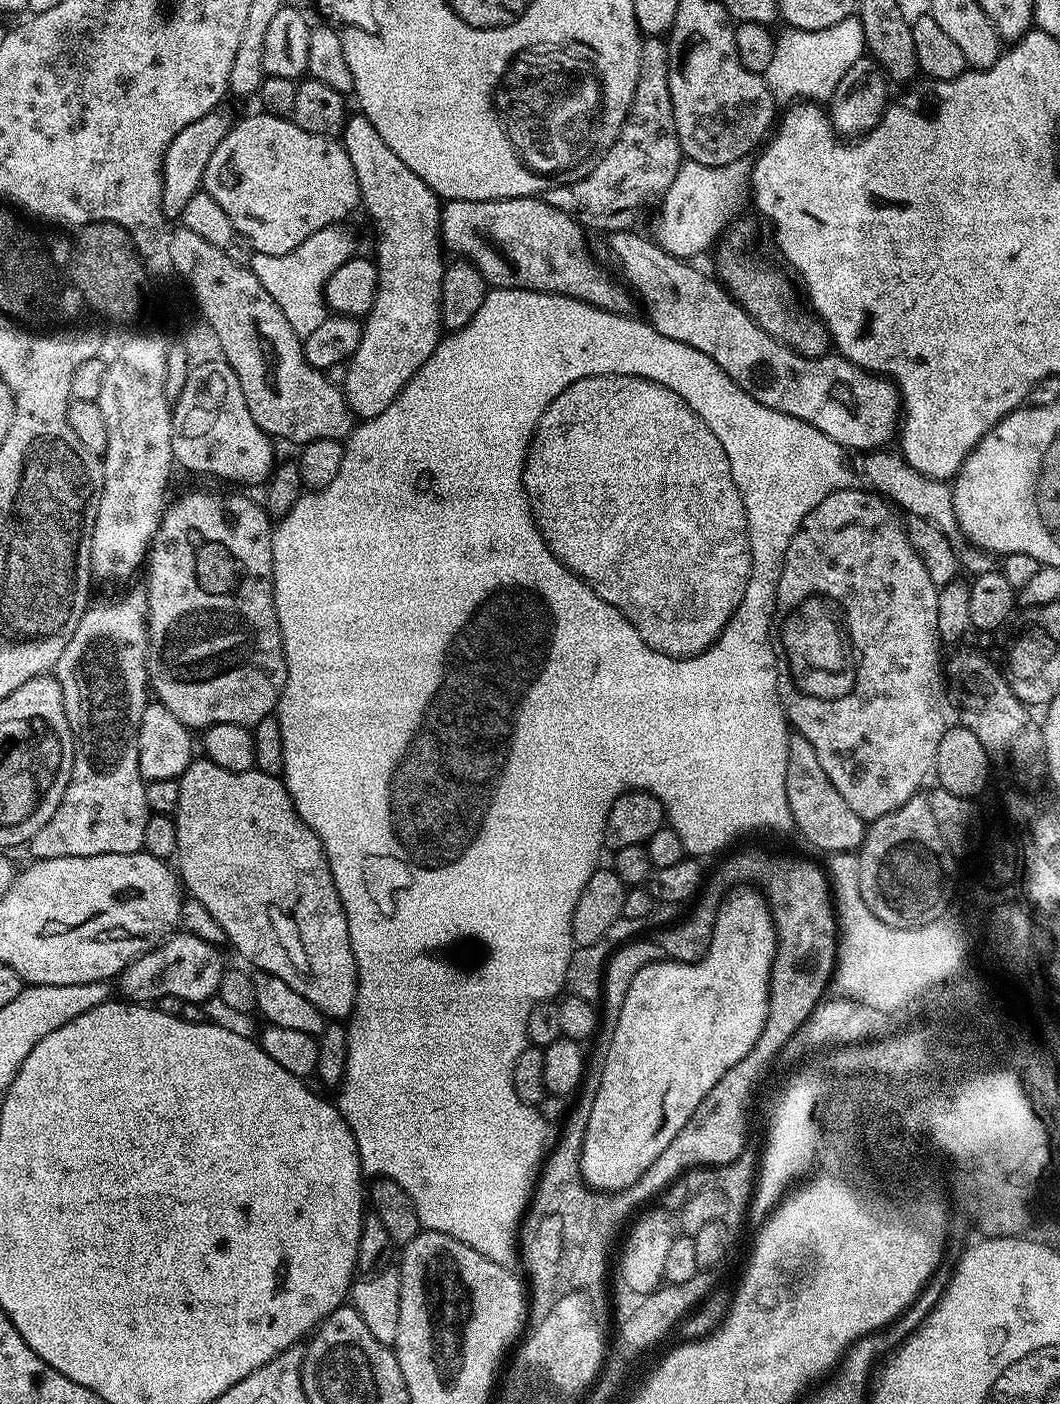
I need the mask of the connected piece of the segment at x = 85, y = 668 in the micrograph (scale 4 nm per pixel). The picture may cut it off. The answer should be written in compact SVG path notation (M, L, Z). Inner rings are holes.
M143 587L132 588L129 592L124 592L121 596L116 596L113 600L108 600L105 604L93 603L85 608L80 616L78 626L74 626L74 634L70 642L66 642L66 650L62 650L62 658L58 658L54 669L57 682L62 686L62 698L64 699L64 709L68 725L72 731L72 745L74 746L74 758L72 759L72 777L66 786L66 794L62 794L62 802L58 802L58 810L54 810L54 815L50 817L50 822L34 834L34 838L28 841L26 848L37 860L46 858L86 858L94 854L130 854L143 849L142 833L146 830L146 822L150 815L148 803L146 802L146 783L140 774L140 763L138 762L138 742L136 741L136 727L140 725L140 715L142 710L150 703L150 685L148 683L148 594Z

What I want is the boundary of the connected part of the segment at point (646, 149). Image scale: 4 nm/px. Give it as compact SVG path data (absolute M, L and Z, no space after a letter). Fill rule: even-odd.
M659 36L647 37L640 46L638 86L618 138L603 149L604 157L592 164L586 178L545 188L545 202L579 220L588 230L597 228L603 234L611 234L637 227L636 219L643 214L644 207L655 205L663 197L682 163L678 130L674 126L674 102L670 102L669 74L667 43Z

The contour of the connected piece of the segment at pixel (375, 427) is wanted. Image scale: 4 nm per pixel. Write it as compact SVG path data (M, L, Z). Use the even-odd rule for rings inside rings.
M492 288L488 296L478 306L478 314L470 318L470 322L464 328L459 328L456 332L448 332L437 344L436 349L426 358L426 362L410 378L410 382L404 384L404 389L400 391L374 418L357 423L353 427L351 436L347 437L342 454L342 464L338 466L338 474L334 474L334 482L330 486L308 490L301 495L298 502L284 516L275 521L272 529L272 593L274 594L274 606L278 614L278 626L280 627L280 637L284 647L284 661L286 662L286 682L280 695L278 705L278 719L282 730L282 754L284 755L283 779L288 786L290 798L296 804L296 812L314 830L314 834L320 836L320 841L324 847L324 853L330 866L330 874L334 874L334 882L338 890L338 898L344 902L344 913L346 922L352 930L352 949L354 950L354 962L356 963L356 1005L352 1007L350 1017L350 1051L346 1058L344 1067L344 1083L342 1090L337 1091L334 1096L334 1103L337 1108L344 1113L344 1121L350 1126L354 1134L354 1142L358 1146L358 1158L361 1169L368 1172L372 1178L383 1178L393 1180L406 1190L410 1200L417 1211L417 1217L421 1225L427 1231L441 1232L490 1258L490 1262L498 1262L498 1266L515 1269L518 1264L518 1233L524 1218L524 1213L532 1199L540 1169L544 1167L545 1159L550 1151L550 1145L554 1140L554 1128L548 1125L546 1117L540 1113L539 1107L522 1102L514 1090L512 1081L512 1071L514 1062L518 1062L518 1054L528 1044L526 1034L526 1018L530 1018L530 1010L534 1010L536 1004L541 1004L543 1000L555 1001L566 988L566 970L574 951L572 942L572 919L574 918L574 906L578 906L578 898L590 882L592 875L598 871L596 864L600 860L600 852L604 848L604 827L606 818L610 814L610 806L622 794L627 792L639 792L641 790L654 794L658 802L662 802L664 815L667 823L682 838L682 846L685 853L692 858L705 858L712 856L715 852L720 852L723 848L731 849L735 840L740 840L743 836L748 836L751 832L792 832L794 825L790 814L790 802L786 802L786 754L788 753L788 737L790 735L790 725L788 717L784 715L784 707L778 694L778 674L776 673L776 655L772 649L772 618L776 614L776 595L778 594L778 582L782 578L782 566L786 562L786 550L790 550L790 538L802 526L802 518L822 502L830 494L838 490L855 485L856 472L848 468L847 460L849 453L838 442L834 442L822 430L794 418L790 414L782 414L778 410L770 410L770 406L762 406L742 386L738 386L731 378L702 350L694 350L694 346L686 346L686 342L674 342L674 338L666 338L666 334L658 334L654 326L649 324L647 319L631 320L633 317L619 312L607 312L601 308L596 308L593 304L588 304L585 300L575 300L573 296L559 296L557 292L531 292L521 288ZM591 376L641 376L643 380L649 380L655 384L666 386L710 426L714 438L722 442L722 450L726 450L726 458L730 458L730 470L734 474L734 482L742 494L742 502L746 510L748 519L748 537L750 538L750 550L752 551L752 565L750 566L750 582L746 582L746 594L742 594L742 602L738 602L738 610L730 618L730 622L721 630L720 636L714 644L711 644L704 652L697 656L687 658L677 658L675 656L664 656L660 652L655 652L638 634L638 630L624 613L619 612L610 602L606 602L596 593L585 580L573 574L566 568L554 553L548 548L547 542L542 538L540 529L536 526L536 520L532 516L532 508L528 504L528 496L524 493L524 460L528 457L528 445L532 442L532 436L536 432L538 422L542 414L574 382L582 378Z

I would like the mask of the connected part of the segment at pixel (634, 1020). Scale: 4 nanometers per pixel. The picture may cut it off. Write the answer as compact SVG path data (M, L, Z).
M736 886L725 895L720 903L720 909L714 918L714 930L710 938L708 953L701 960L684 964L676 959L659 958L660 960L653 959L638 970L634 980L630 983L628 1004L624 1004L620 1016L620 1028L616 1028L614 1034L612 1056L608 1056L608 1065L604 1071L604 1084L600 1084L596 1096L596 1112L590 1113L588 1148L584 1148L582 1154L584 1176L588 1176L589 1182L600 1184L600 1188L620 1188L620 1184L632 1184L632 1180L636 1180L636 1176L640 1176L640 1172L644 1172L644 1168L652 1164L652 1156L656 1156L656 1152L660 1152L660 1148L664 1148L664 1144L668 1144L668 1140L676 1136L676 1128L681 1128L684 1120L688 1120L688 1112L692 1112L692 1108L696 1108L696 1103L700 1101L700 1096L704 1096L704 1092L712 1088L712 1080L716 1080L720 1072L726 1074L726 1070L738 1066L738 1062L742 1062L742 1058L746 1058L746 1054L754 1050L764 1029L764 980L768 980L768 959L772 954L774 933L771 910L768 908L765 897L755 887Z

